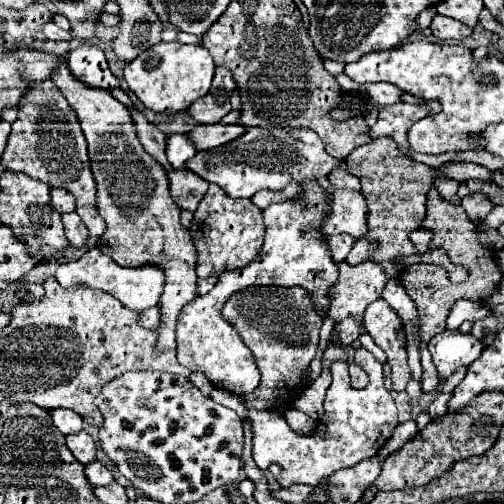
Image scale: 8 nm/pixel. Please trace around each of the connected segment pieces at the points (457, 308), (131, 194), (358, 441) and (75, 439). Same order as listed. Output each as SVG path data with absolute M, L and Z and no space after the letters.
M458 301L458 305L454 305L452 307L452 311L450 311L450 315L448 315L448 321L446 321L446 329L448 331L454 331L454 329L458 329L464 321L478 321L478 319L484 319L486 315L490 313L490 309L488 307L484 307L484 305L478 305L478 303L470 303L470 301Z
M60 57L60 67L50 77L76 111L88 141L90 167L96 181L96 207L106 223L106 233L98 249L122 267L160 265L166 273L164 297L160 297L162 327L158 347L176 349L176 319L182 307L196 297L196 249L190 231L180 223L180 209L170 197L170 181L164 167L150 157L136 135L130 111L106 89L98 89L76 79Z
M364 347L356 350L354 361L368 373L368 377L370 377L368 385L360 391L350 389L349 362L334 361L330 365L332 385L338 385L342 389L326 391L324 417L318 419L320 425L316 425L314 435L296 435L280 413L248 409L244 405L244 399L236 393L226 393L224 389L214 389L210 397L216 403L236 411L242 421L250 423L254 463L260 469L268 469L270 463L278 463L282 467L282 473L276 477L280 487L290 487L292 483L302 483L302 485L306 483L306 485L314 487L320 483L320 479L328 477L336 469L352 467L364 459L374 457L378 449L382 447L382 443L386 443L386 439L392 435L394 427L398 425L394 399L382 385L382 377L384 377L382 365Z
M80 431L80 433L74 433L74 435L66 435L66 445L72 451L72 455L84 465L96 459L96 443L86 431Z

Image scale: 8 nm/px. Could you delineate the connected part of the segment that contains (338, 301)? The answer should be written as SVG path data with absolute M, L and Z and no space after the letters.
M364 261L360 265L340 263L340 279L330 291L330 307L326 315L334 321L342 321L348 315L362 317L364 309L382 295L388 281L386 273L374 261Z

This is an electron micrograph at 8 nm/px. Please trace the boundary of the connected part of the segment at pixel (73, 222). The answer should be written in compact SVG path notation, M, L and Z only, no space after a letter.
M66 213L66 215L62 215L62 223L64 223L66 239L70 241L70 245L72 247L82 247L86 243L86 239L88 239L88 229L80 221L78 213Z

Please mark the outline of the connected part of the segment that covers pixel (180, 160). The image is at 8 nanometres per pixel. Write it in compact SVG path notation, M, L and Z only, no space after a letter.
M170 135L166 141L166 155L174 169L182 169L186 167L186 161L196 155L196 147L188 135Z

